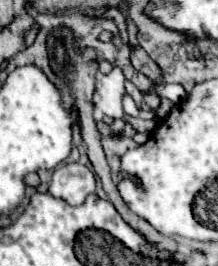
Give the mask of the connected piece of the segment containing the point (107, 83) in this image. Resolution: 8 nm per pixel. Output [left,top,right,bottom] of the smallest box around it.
[94,68,126,118]

